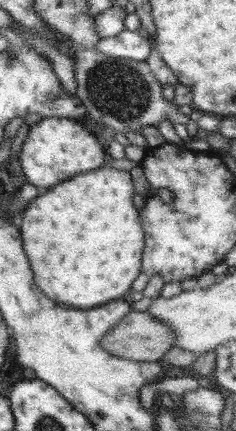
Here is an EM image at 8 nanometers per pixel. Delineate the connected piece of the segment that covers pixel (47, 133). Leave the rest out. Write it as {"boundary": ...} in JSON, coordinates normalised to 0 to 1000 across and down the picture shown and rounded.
{"boundary":[[[233,269],[208,274],[182,271],[165,283],[131,288],[114,320],[97,327],[93,346],[81,353],[89,385],[119,425],[216,434],[216,429],[242,429],[258,420],[297,418],[314,406],[394,397],[453,381],[462,374],[453,348],[428,339],[428,332],[403,318],[407,313],[369,302],[352,288],[326,283],[318,276]]]}

